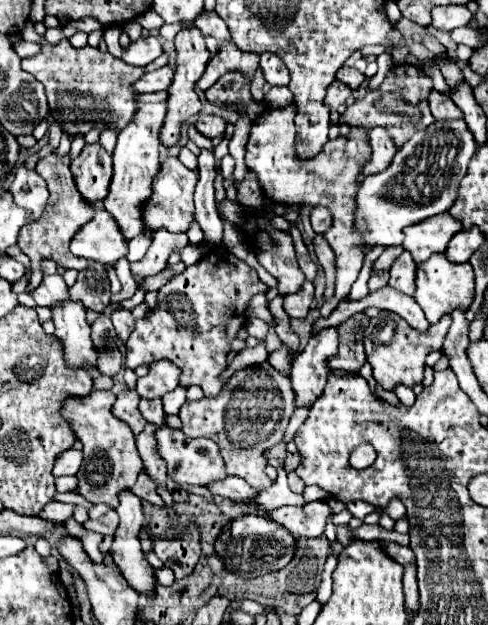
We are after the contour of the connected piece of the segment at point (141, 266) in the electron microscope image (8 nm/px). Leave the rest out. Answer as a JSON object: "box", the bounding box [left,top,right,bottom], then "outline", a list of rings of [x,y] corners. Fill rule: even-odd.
{"box":[131,228,187,276],"outline":[[[165,228],[153,234],[153,242],[143,260],[131,264],[131,272],[137,276],[155,276],[167,266],[167,258],[187,246],[187,234],[171,234]]]}

